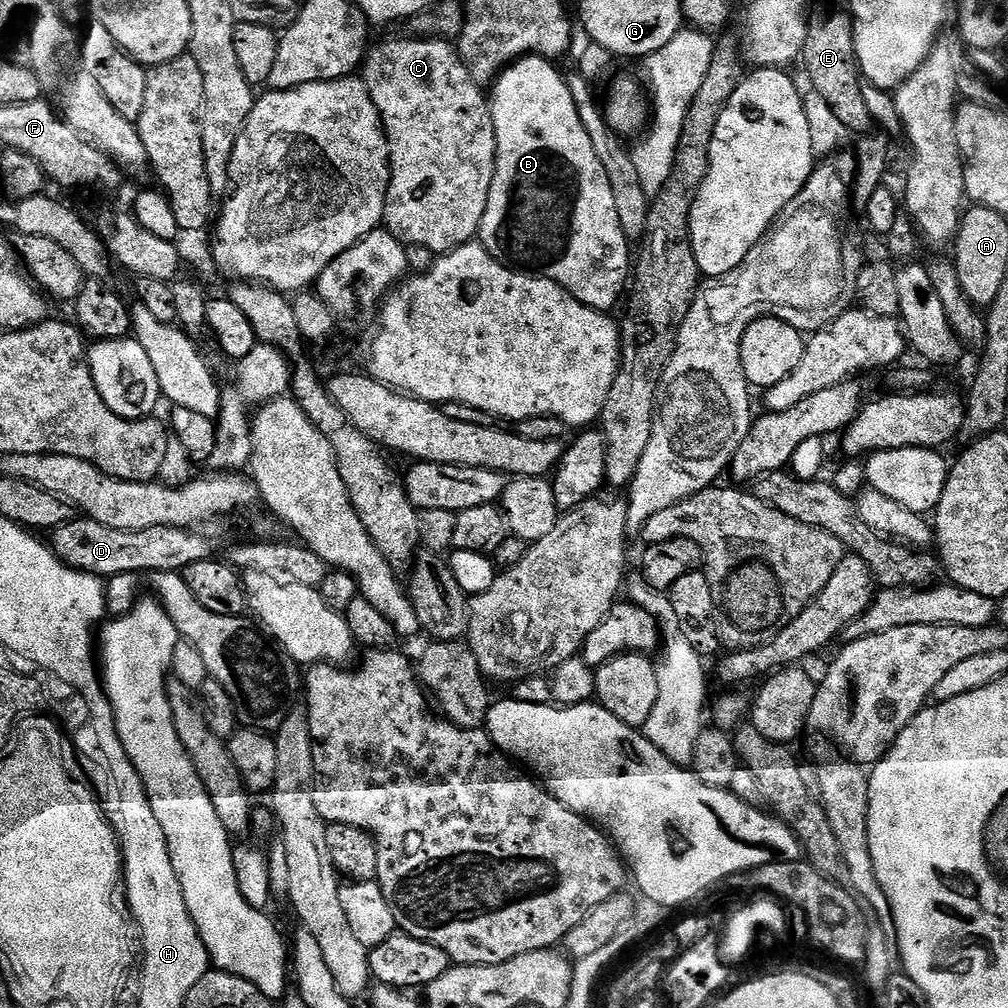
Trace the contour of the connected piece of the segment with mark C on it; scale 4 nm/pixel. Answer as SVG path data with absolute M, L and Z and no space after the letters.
M388 40L367 53L362 79L388 139L392 177L384 203L383 227L405 246L417 244L443 254L473 243L490 198L496 169L496 131L490 100L470 78L459 51L447 40Z

